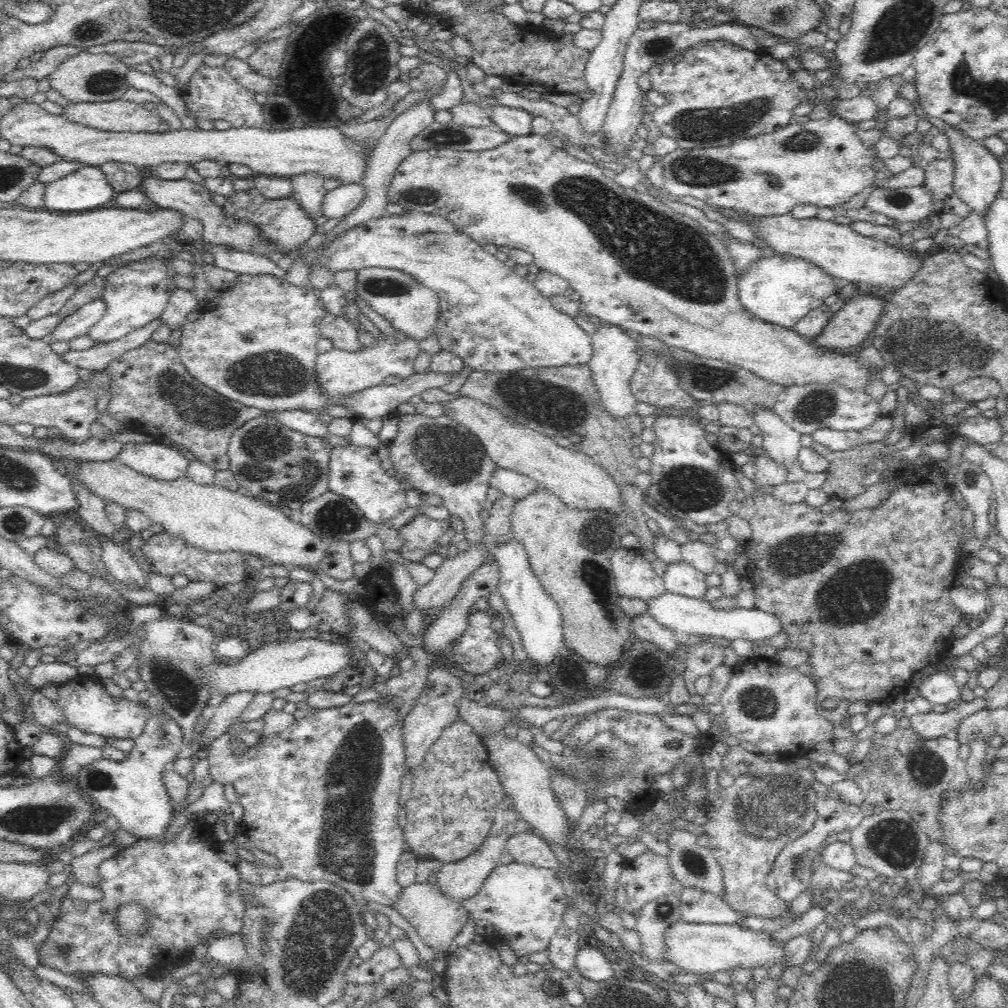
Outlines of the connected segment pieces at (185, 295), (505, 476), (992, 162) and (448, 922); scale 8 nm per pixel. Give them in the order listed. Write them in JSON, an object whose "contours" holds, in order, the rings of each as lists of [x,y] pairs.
{"contours":[[[[174,286],[170,294],[169,302],[161,315],[161,320],[176,330],[187,323],[188,314],[197,308],[197,300],[194,291]]],[[[496,468],[490,476],[489,488],[493,494],[506,495],[511,499],[520,500],[528,496],[538,483],[520,472]]],[[[945,125],[942,133],[946,135],[949,142],[949,156],[952,159],[952,192],[965,202],[971,210],[984,215],[984,210],[992,204],[1000,184],[1002,184],[1002,171],[998,157],[983,144],[983,140],[974,140],[953,125]]],[[[427,882],[414,883],[401,892],[401,899],[395,904],[396,910],[416,929],[418,937],[435,952],[448,952],[451,943],[461,933],[470,919],[469,912],[462,903],[451,901],[438,885]]]]}

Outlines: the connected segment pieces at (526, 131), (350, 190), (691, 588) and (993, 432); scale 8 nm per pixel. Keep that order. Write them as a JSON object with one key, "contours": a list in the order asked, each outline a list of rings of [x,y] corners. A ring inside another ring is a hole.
{"contours":[[[[494,105],[490,112],[493,124],[510,137],[523,137],[534,134],[533,114],[521,108]]],[[[361,182],[341,184],[338,188],[327,192],[321,206],[322,217],[342,218],[362,204],[366,195],[366,189]]],[[[677,562],[669,564],[663,574],[665,592],[681,594],[688,598],[700,598],[708,590],[706,575],[691,564]]],[[[982,415],[968,417],[959,426],[959,434],[970,441],[978,442],[982,446],[1001,442],[1004,434],[998,419],[987,418]]]]}

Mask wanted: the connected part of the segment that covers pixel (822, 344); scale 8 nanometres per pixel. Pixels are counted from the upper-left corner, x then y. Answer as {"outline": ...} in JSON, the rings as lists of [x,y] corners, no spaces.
{"outline":[[[874,293],[858,294],[853,299],[847,299],[847,303],[828,322],[829,328],[812,342],[816,347],[838,351],[865,345],[871,341],[880,318],[884,316],[886,306],[888,306],[888,301],[882,296],[874,295]]]}

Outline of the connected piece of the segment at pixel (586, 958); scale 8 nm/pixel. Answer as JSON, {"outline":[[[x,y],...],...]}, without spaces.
{"outline":[[[590,946],[581,948],[577,954],[575,968],[584,978],[603,983],[616,975],[605,950],[596,950]]]}

